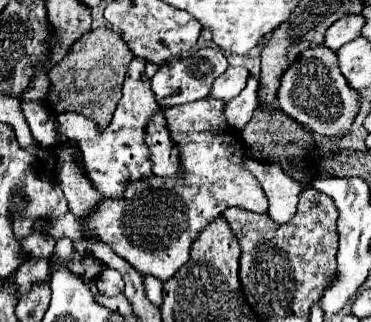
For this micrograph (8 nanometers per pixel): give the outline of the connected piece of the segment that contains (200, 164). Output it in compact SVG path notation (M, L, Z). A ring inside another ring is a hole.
M203 98L163 110L173 140L181 146L183 178L151 176L133 182L125 190L123 200L103 200L85 220L77 220L67 212L63 218L51 222L49 234L55 240L61 236L69 236L71 240L99 236L143 276L151 274L159 280L167 280L187 262L191 242L197 234L229 206L267 212L269 202L261 184L249 170L239 166L241 158L245 158L243 140L235 128L227 126L223 106L225 102L221 100Z

